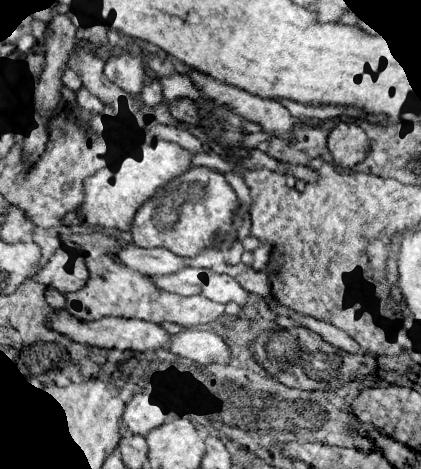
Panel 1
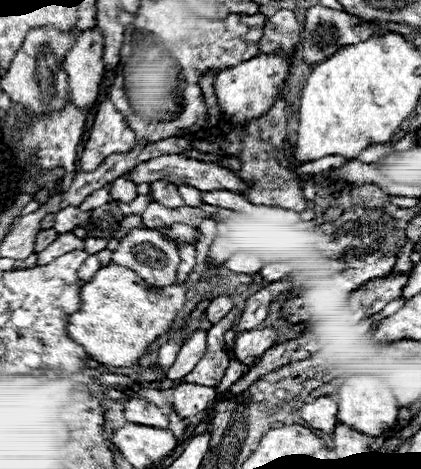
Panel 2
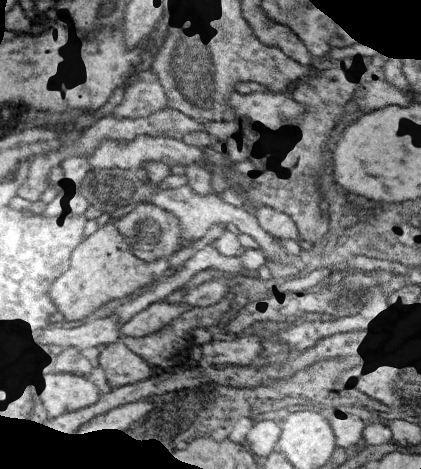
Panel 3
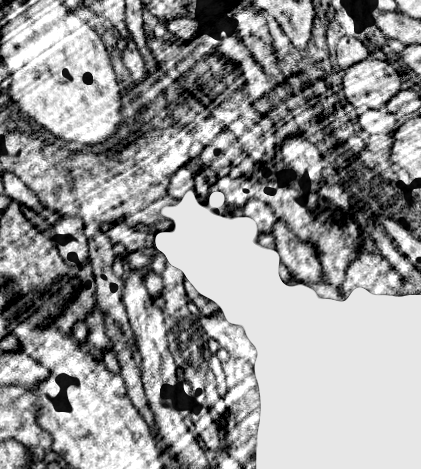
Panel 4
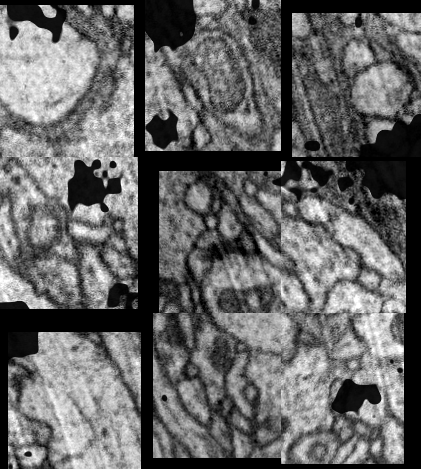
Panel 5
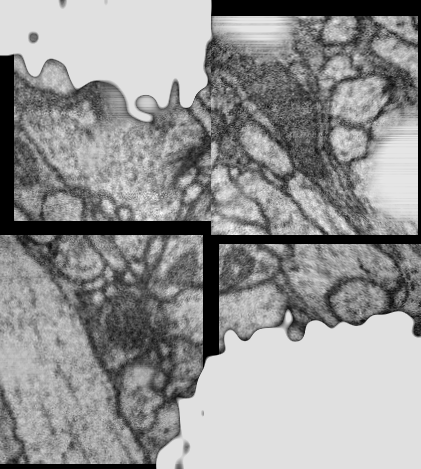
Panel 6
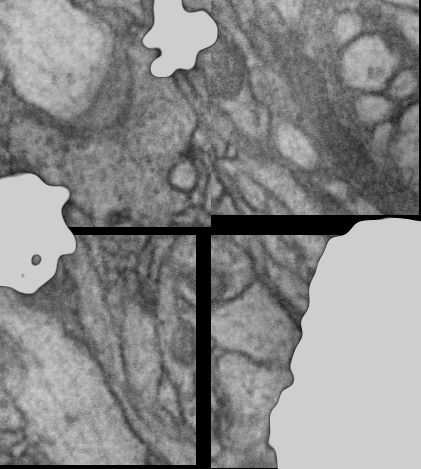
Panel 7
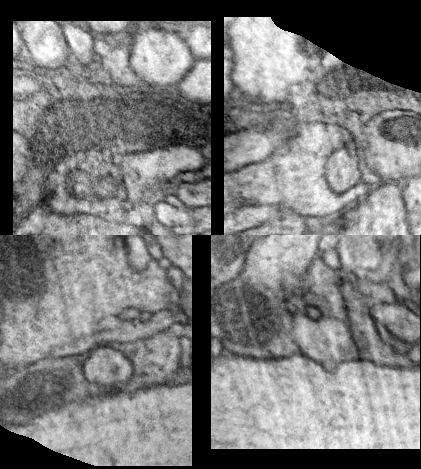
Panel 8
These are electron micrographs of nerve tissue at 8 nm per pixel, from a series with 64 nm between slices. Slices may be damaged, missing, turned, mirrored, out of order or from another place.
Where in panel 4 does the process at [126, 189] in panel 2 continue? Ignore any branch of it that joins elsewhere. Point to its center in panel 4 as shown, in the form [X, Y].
[153, 282]

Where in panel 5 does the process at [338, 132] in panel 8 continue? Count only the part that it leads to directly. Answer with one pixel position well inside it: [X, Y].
[317, 261]

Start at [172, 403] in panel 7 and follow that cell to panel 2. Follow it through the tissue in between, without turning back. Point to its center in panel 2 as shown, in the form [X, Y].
[66, 220]

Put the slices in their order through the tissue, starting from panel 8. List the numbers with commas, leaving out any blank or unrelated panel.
8, 6, 1, 5, 7, 4, 3, 2

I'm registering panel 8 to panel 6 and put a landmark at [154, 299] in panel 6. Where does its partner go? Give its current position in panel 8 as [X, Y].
[235, 280]

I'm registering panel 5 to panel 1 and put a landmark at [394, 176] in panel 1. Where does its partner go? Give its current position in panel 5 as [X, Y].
[20, 166]

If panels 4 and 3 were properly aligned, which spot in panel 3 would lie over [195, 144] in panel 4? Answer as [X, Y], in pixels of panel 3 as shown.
[307, 250]

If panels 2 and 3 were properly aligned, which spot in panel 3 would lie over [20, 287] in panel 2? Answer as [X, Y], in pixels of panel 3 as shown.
[24, 237]

